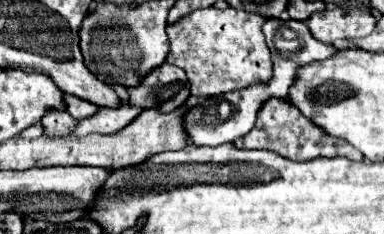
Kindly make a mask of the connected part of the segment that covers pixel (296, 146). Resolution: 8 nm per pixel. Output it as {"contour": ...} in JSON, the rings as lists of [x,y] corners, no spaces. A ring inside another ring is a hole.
{"contour":[[[267,99],[257,113],[255,127],[243,139],[245,139],[247,149],[269,149],[269,151],[275,151],[275,153],[279,153],[287,159],[293,159],[293,161],[305,161],[305,159],[313,159],[319,155],[329,155],[329,157],[343,155],[351,161],[363,159],[363,155],[355,147],[351,147],[343,139],[327,135],[315,123],[311,123],[307,117],[303,117],[297,107],[293,107],[291,103],[287,103],[283,99]],[[263,109],[271,111],[271,115],[269,117],[265,115],[265,119],[263,119]]]}

